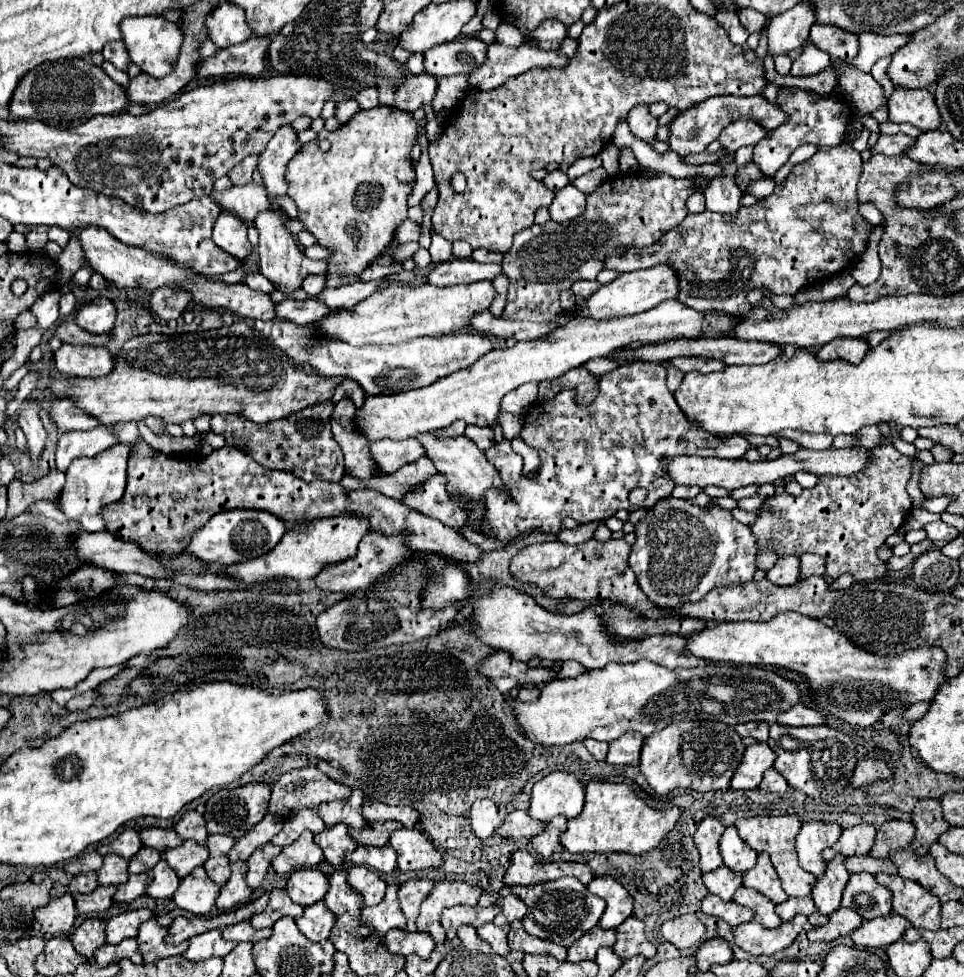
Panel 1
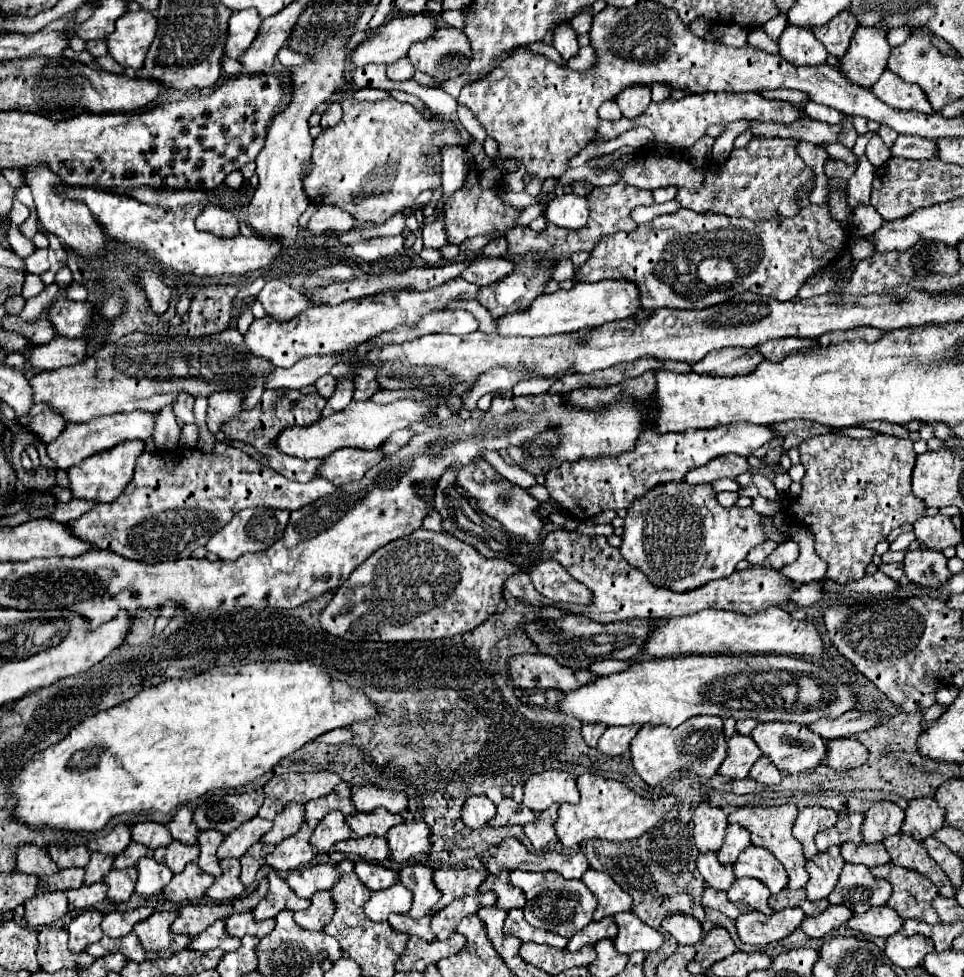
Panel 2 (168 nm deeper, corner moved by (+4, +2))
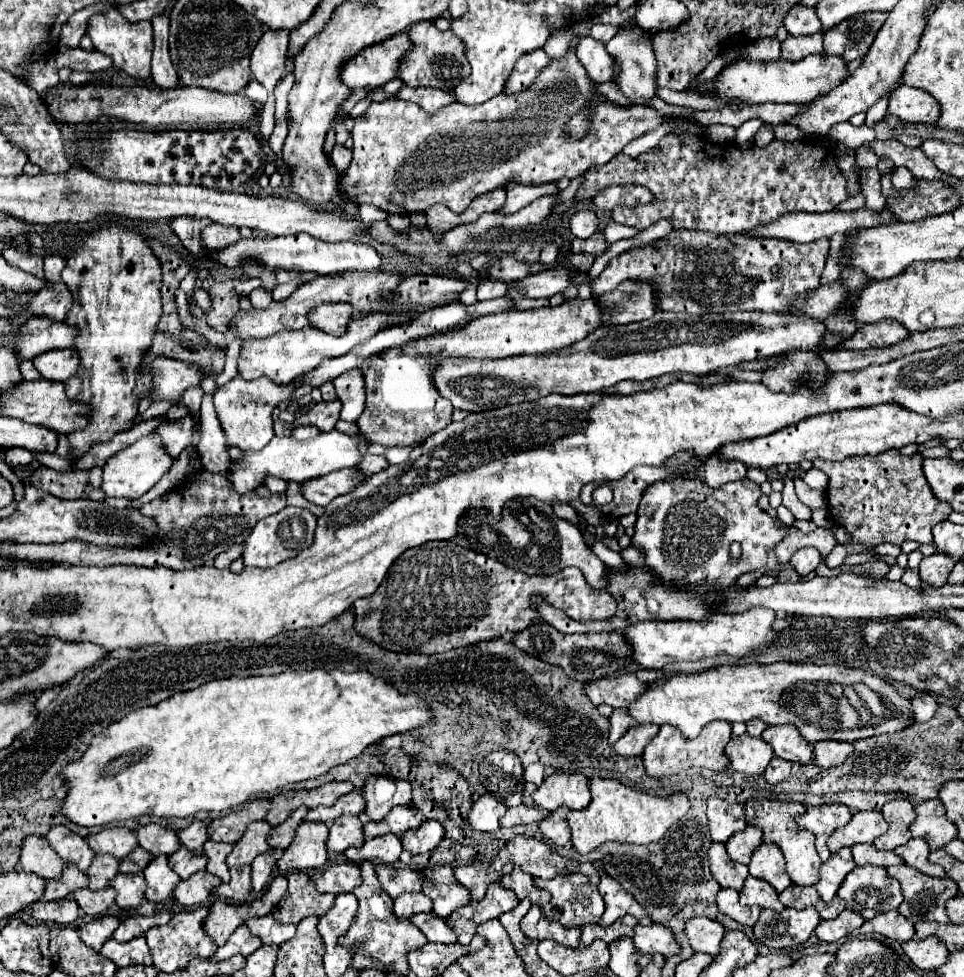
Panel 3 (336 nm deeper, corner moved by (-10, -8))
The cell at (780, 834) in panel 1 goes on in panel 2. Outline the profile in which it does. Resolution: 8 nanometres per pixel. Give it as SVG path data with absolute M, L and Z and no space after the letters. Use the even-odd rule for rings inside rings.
M784 804L784 806L770 806L770 808L750 808L750 806L744 806L744 808L734 810L728 816L728 822L736 822L736 824L740 824L740 826L750 830L754 846L766 848L768 852L772 852L776 856L776 860L780 860L780 864L786 868L788 878L790 878L788 886L786 886L788 890L800 890L808 882L808 872L804 870L806 858L802 854L802 846L792 836L792 824L796 820L796 814L798 814L798 808L794 804Z

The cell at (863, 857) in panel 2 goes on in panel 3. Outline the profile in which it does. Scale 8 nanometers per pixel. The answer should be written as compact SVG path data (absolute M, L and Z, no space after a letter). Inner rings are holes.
M854 844L852 846L852 856L854 856L854 862L858 866L874 864L874 866L888 868L888 866L904 864L904 860L898 854L894 854L894 852L882 852L874 844Z

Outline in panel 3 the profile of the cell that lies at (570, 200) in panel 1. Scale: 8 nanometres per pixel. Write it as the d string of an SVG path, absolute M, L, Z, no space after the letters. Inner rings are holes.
M578 210L572 218L570 218L570 232L576 238L590 238L594 232L598 232L600 228L600 218L596 212L592 210Z

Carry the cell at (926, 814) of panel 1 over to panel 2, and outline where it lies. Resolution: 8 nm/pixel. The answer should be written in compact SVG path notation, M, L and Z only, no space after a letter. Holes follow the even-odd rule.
M916 798L908 802L902 832L918 842L924 842L944 826L944 810L934 798Z

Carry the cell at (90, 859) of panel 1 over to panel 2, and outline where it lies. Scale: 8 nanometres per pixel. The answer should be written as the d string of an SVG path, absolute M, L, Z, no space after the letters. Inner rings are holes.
M84 844L78 846L60 846L60 848L50 848L50 856L52 860L60 866L60 868L86 868L88 860L90 860L90 850Z

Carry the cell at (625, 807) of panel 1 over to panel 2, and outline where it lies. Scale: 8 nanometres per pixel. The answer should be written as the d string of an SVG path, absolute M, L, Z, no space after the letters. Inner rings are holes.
M582 774L582 776L578 776L576 782L578 782L578 790L580 790L580 802L562 804L558 810L556 826L554 826L558 840L566 848L572 848L574 844L580 844L580 842L592 840L592 838L612 840L612 842L636 840L644 832L654 828L674 806L674 796L646 800L646 798L634 794L622 782L606 780L606 778L594 776L594 774Z

